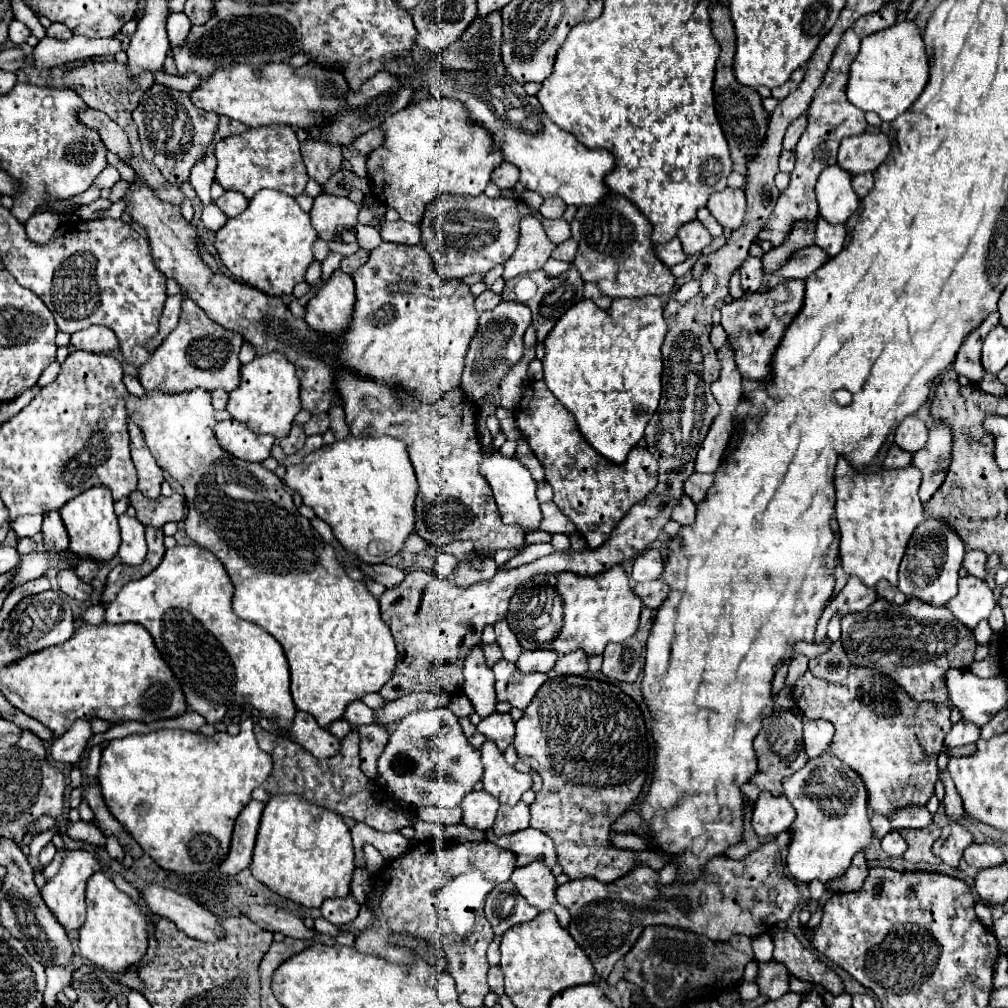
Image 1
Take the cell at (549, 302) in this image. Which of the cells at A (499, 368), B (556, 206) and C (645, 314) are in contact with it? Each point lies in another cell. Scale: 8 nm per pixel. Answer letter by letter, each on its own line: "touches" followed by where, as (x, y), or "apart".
A: touches (530, 312)
B: apart
C: touches (561, 316)

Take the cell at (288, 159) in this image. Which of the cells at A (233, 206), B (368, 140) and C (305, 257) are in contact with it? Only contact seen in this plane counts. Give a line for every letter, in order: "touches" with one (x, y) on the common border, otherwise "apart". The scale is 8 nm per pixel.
A: touches (240, 192)
B: apart
C: touches (272, 189)

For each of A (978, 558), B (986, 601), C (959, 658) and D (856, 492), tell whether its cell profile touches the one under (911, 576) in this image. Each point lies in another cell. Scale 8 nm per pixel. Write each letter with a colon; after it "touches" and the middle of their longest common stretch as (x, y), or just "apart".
A: touches (963, 557)
B: touches (956, 593)
C: touches (926, 601)
D: touches (906, 545)

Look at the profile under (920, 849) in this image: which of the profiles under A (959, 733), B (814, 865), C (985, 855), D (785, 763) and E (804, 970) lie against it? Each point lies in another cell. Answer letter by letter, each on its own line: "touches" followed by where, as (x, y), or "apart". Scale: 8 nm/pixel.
A: apart
B: apart
C: apart
D: apart
E: apart

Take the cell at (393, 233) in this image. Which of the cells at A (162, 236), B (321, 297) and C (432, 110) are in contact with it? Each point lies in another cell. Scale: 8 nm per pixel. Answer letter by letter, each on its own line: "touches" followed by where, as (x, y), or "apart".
A: touches (401, 243)
B: apart
C: touches (408, 222)

